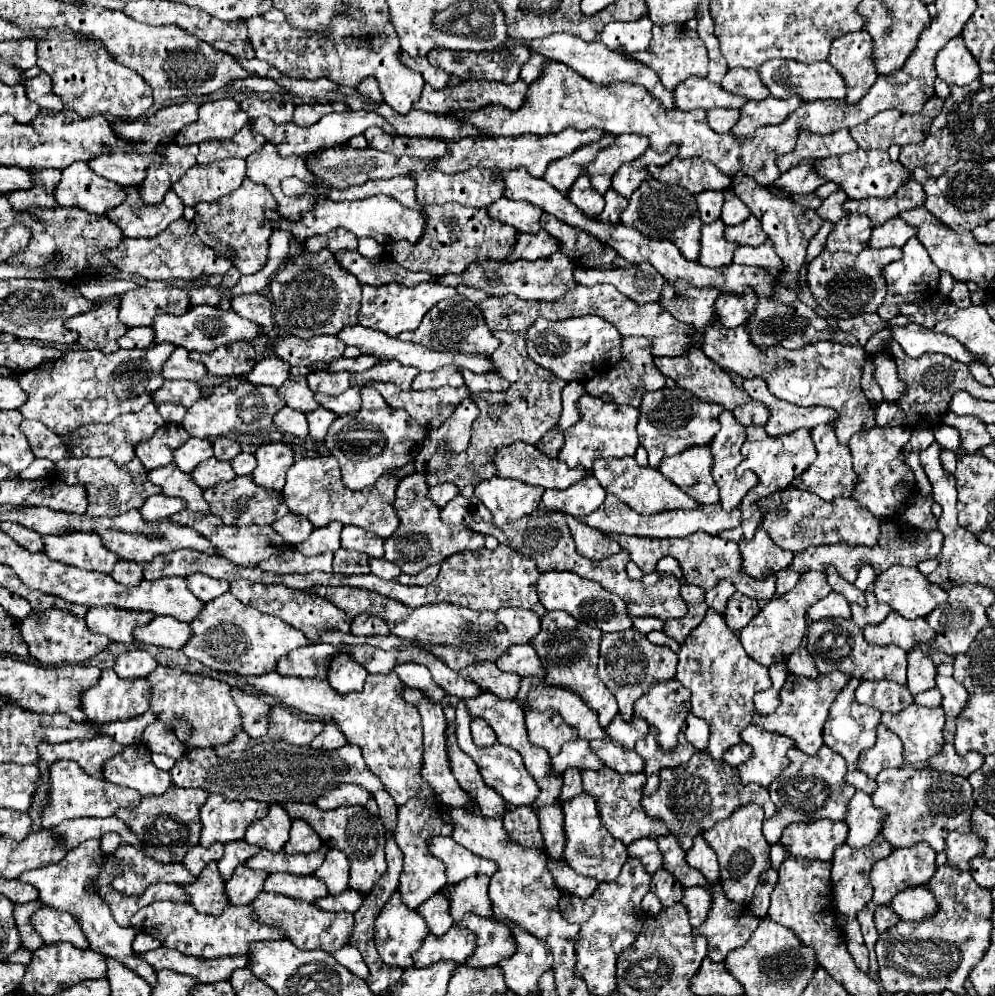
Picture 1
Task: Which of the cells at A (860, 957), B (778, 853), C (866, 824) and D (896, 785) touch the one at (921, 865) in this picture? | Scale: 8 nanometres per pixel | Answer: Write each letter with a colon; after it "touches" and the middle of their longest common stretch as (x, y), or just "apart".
A: touches (870, 871)
B: apart
C: apart
D: touches (917, 844)

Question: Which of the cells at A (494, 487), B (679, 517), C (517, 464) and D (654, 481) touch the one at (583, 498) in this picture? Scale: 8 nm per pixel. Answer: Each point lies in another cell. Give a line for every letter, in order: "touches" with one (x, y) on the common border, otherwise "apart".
A: touches (541, 498)
B: touches (595, 508)
C: touches (569, 486)
D: touches (600, 483)

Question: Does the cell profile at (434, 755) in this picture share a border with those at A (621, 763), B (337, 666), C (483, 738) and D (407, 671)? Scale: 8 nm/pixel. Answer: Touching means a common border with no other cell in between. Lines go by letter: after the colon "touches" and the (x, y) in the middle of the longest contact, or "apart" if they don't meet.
A: apart
B: apart
C: apart
D: touches (421, 691)

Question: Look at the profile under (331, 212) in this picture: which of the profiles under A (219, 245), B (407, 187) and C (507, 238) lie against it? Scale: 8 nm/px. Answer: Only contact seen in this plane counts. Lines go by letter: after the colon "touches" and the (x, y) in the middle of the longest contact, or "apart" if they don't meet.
A: touches (267, 218)
B: touches (373, 196)
C: touches (418, 239)

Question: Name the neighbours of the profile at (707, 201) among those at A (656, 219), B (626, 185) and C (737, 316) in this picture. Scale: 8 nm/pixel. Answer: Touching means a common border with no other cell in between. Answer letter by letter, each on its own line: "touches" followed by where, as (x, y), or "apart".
A: touches (697, 209)
B: apart
C: apart

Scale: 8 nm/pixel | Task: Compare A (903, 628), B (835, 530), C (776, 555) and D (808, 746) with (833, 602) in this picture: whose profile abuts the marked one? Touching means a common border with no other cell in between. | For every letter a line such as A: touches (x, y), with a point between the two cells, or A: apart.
A: apart
B: apart
C: apart
D: apart

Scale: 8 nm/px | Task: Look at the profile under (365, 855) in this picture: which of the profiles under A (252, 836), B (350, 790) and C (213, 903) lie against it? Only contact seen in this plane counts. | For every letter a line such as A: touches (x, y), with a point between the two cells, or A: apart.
A: touches (286, 812)
B: touches (338, 806)
C: apart

